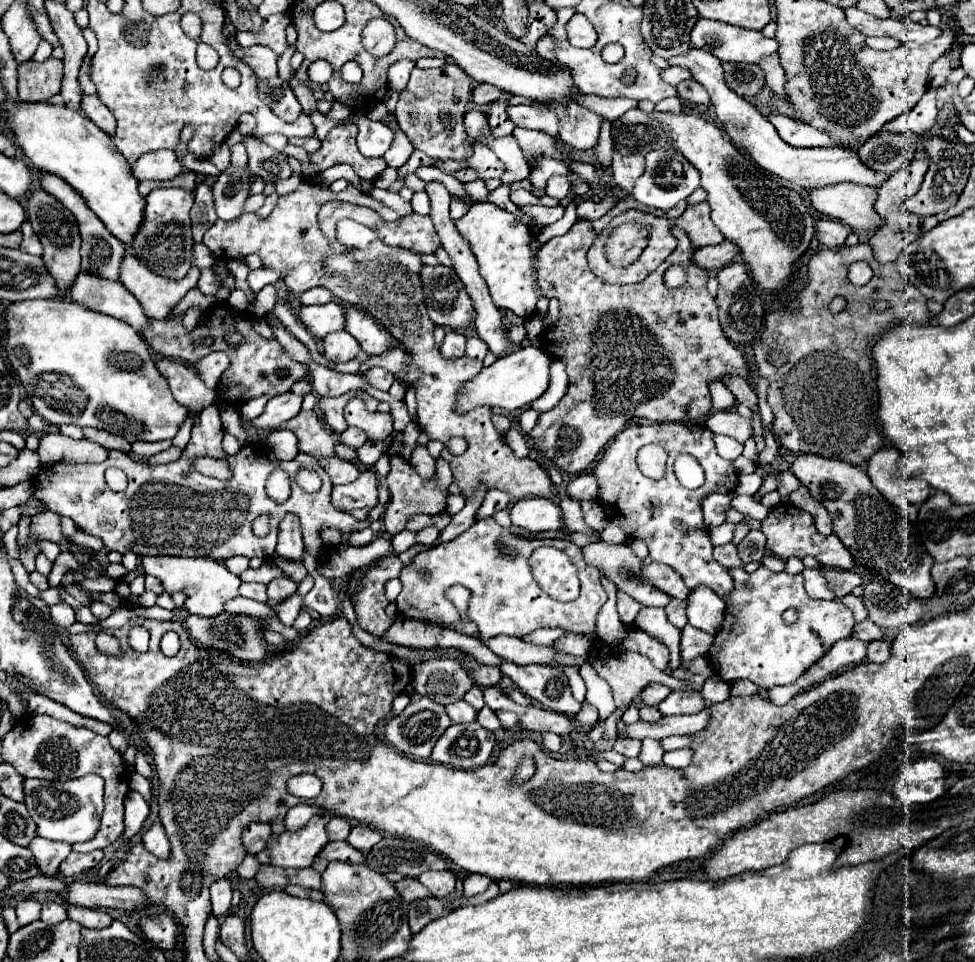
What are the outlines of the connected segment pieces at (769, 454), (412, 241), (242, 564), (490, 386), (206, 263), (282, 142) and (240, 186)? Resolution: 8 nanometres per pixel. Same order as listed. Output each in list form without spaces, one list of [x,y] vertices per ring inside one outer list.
[[[768,434],[768,446],[758,454],[758,462],[760,462],[760,464],[768,464],[768,462],[772,462],[774,456],[776,456],[776,452],[778,452],[778,444],[776,444],[774,436]]]
[[[376,212],[354,214],[354,216],[350,214],[350,218],[376,230],[378,236],[384,240],[384,244],[388,246],[406,248],[416,254],[434,254],[440,248],[440,238],[428,215],[418,216],[416,213],[411,213],[410,216],[400,218],[398,222],[386,222]]]
[[[232,556],[232,558],[228,558],[224,564],[226,564],[226,568],[228,568],[230,572],[234,572],[234,574],[238,574],[238,576],[248,568],[248,560],[246,560],[244,556]]]
[[[520,348],[514,350],[508,356],[498,358],[492,366],[482,368],[482,372],[464,386],[464,390],[460,392],[460,400],[458,400],[458,410],[466,412],[472,410],[476,406],[502,406],[506,410],[516,410],[516,408],[526,408],[530,406],[530,402],[534,402],[536,398],[540,398],[548,384],[550,384],[550,364],[552,358],[550,354],[546,354],[540,348]]]
[[[194,244],[194,266],[210,268],[214,264],[214,254],[204,244]]]
[[[272,134],[272,136],[256,136],[258,140],[262,140],[264,144],[268,144],[270,148],[274,148],[274,150],[278,150],[278,152],[282,152],[286,146],[288,146],[288,138],[284,138],[284,136],[280,136],[280,134]]]
[[[228,166],[212,186],[214,202],[216,202],[216,214],[222,220],[234,220],[242,214],[246,198],[250,194],[252,174],[246,168],[234,168]]]

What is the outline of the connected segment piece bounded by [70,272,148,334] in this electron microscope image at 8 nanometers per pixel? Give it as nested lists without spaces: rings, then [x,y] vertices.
[[[80,272],[70,290],[70,298],[86,308],[130,324],[134,330],[138,330],[138,334],[142,334],[144,324],[148,324],[148,316],[144,314],[140,302],[120,282],[102,280]]]

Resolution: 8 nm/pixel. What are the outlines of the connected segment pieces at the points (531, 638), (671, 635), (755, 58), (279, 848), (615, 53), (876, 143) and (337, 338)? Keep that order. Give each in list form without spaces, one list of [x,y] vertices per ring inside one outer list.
[[[540,628],[540,630],[534,630],[532,634],[524,636],[522,640],[528,640],[528,642],[536,642],[536,644],[554,644],[558,638],[562,638],[564,634],[568,634],[566,630],[560,630],[560,628]]]
[[[642,606],[636,622],[640,630],[648,632],[652,638],[660,640],[670,650],[670,664],[668,668],[674,670],[674,664],[680,664],[680,630],[672,626],[664,614],[664,608],[646,608]]]
[[[698,18],[692,30],[692,46],[710,50],[722,62],[748,64],[758,64],[766,56],[778,52],[776,38],[766,38],[762,32],[752,32],[704,18]]]
[[[324,808],[322,814],[314,814],[302,830],[272,836],[268,842],[270,864],[282,868],[308,868],[328,842],[324,830],[328,818],[334,818],[334,814]]]
[[[610,43],[604,47],[601,55],[604,61],[613,64],[620,61],[624,53],[624,48],[620,44]]]
[[[912,132],[876,134],[864,146],[860,146],[858,156],[868,168],[888,178],[892,176],[892,172],[904,168],[910,162],[910,158],[916,154],[916,150],[918,150],[918,142],[916,142],[916,134]]]
[[[348,332],[328,334],[322,340],[322,346],[324,346],[324,356],[334,358],[334,362],[348,362],[356,358],[360,352],[360,344]]]

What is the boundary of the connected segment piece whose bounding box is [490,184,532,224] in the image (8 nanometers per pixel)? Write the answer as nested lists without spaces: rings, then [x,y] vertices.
[[[502,184],[502,186],[498,186],[496,190],[492,190],[490,192],[490,202],[492,204],[498,204],[500,208],[504,208],[504,210],[508,210],[508,212],[514,212],[514,214],[518,214],[520,218],[522,218],[522,222],[526,222],[526,224],[532,224],[532,220],[530,218],[526,218],[512,202],[510,202],[510,198],[508,198],[508,194],[510,194],[510,188],[506,186],[506,184]]]

